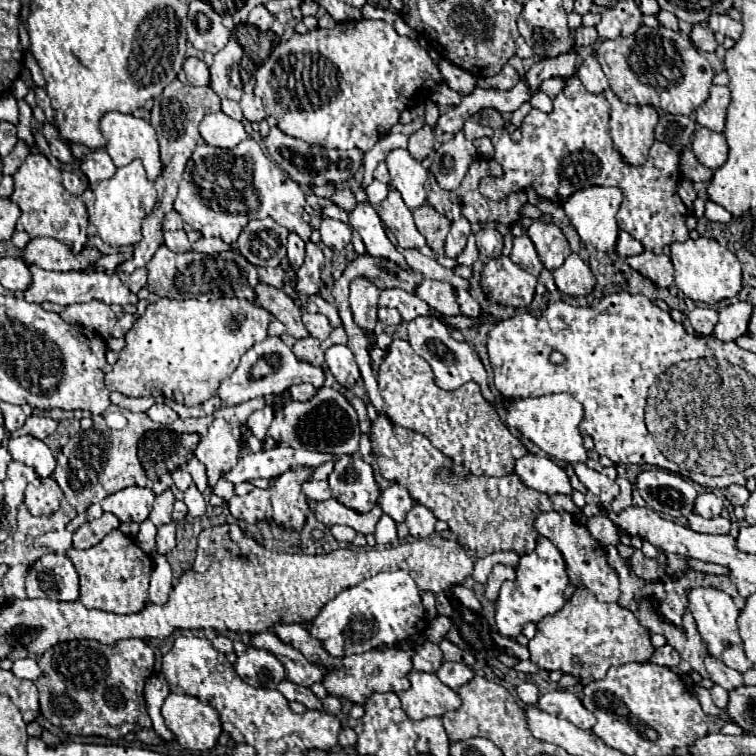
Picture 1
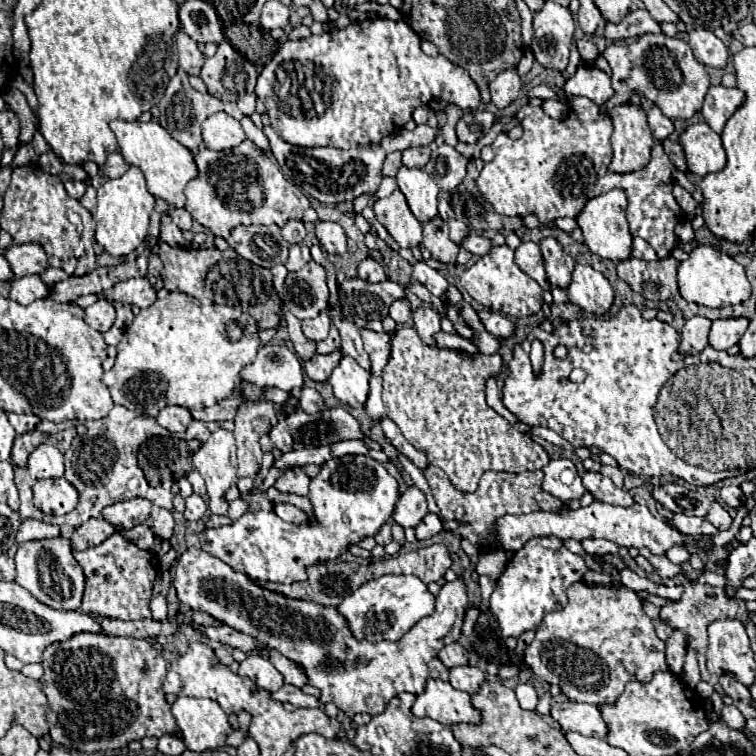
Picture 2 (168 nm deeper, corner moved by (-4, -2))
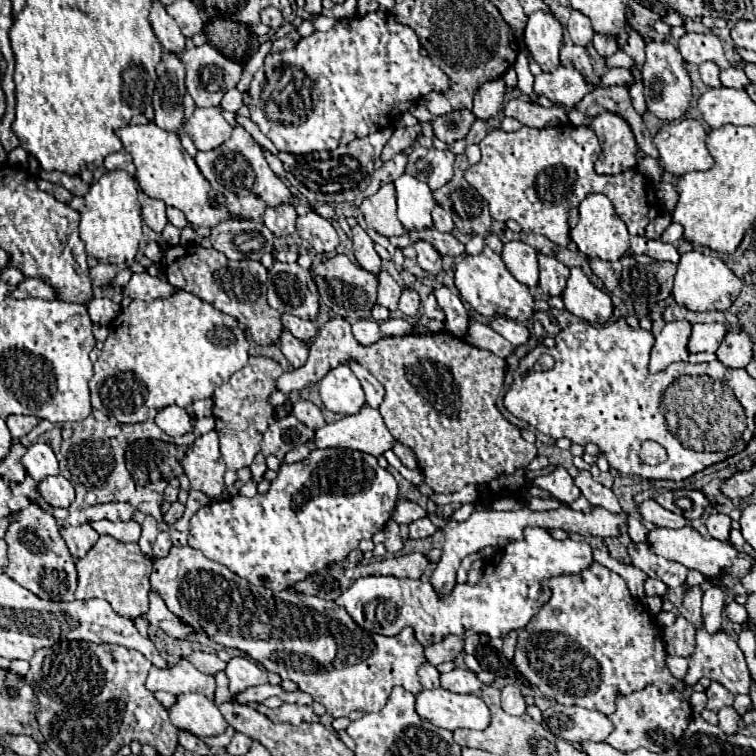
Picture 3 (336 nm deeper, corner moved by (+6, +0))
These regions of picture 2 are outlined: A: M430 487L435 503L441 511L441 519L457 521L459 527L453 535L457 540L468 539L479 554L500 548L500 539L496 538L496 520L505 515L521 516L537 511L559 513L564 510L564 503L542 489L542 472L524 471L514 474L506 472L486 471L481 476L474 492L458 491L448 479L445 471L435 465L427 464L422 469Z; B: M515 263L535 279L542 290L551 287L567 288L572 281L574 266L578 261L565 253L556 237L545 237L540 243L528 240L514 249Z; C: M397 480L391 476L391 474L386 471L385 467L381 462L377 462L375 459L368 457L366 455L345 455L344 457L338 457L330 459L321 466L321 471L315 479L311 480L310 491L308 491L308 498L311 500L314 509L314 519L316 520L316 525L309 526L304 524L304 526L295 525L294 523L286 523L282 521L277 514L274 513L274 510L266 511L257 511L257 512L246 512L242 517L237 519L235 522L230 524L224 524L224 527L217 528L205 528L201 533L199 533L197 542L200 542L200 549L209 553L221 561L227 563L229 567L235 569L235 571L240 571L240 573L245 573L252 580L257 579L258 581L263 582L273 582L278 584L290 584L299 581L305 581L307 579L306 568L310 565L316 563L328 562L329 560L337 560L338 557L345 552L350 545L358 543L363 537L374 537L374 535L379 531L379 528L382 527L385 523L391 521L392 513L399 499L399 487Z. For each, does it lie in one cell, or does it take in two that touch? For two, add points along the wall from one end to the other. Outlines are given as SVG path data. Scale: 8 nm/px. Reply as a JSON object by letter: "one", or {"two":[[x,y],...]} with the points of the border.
{"A":"one","B":{"two":[[538,243],[547,282],[551,286]]},"C":"one"}

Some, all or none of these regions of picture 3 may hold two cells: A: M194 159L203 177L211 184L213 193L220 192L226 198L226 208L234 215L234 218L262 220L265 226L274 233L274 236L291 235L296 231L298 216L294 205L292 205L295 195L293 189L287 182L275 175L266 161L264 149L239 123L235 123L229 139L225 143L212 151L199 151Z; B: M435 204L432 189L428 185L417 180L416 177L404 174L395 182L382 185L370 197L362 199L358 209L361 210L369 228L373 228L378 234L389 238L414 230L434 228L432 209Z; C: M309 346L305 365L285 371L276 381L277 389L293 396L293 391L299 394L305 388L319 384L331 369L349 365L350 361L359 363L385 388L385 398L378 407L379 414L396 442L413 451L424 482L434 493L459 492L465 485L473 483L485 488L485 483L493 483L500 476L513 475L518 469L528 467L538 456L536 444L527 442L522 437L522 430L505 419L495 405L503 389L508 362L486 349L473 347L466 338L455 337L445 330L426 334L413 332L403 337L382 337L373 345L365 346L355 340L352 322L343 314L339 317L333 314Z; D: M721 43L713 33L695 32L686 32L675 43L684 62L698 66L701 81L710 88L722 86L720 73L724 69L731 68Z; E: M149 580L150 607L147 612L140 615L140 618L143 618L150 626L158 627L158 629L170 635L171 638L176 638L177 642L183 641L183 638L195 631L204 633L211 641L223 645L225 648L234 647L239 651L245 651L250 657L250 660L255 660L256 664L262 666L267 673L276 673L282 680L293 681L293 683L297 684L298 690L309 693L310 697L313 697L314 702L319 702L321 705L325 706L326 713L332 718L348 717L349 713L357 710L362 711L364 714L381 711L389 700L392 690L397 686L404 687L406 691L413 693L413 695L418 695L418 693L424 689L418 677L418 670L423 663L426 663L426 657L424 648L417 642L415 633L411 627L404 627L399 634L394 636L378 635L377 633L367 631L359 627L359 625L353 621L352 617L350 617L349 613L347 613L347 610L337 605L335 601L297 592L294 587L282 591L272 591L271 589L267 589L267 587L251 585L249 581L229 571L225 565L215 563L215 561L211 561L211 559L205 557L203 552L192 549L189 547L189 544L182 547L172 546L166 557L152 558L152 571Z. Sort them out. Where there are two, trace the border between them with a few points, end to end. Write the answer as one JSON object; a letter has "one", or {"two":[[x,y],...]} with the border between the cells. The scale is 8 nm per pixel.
{"A":{"two":[[291,203],[282,202],[275,206],[269,206],[262,213],[262,219]]},"B":{"two":[[394,182],[396,217],[406,231]]},"C":"one","D":{"two":[[697,65],[704,60],[712,60],[721,70]]},"E":{"two":[[150,590],[152,589],[174,614],[195,630]]}}

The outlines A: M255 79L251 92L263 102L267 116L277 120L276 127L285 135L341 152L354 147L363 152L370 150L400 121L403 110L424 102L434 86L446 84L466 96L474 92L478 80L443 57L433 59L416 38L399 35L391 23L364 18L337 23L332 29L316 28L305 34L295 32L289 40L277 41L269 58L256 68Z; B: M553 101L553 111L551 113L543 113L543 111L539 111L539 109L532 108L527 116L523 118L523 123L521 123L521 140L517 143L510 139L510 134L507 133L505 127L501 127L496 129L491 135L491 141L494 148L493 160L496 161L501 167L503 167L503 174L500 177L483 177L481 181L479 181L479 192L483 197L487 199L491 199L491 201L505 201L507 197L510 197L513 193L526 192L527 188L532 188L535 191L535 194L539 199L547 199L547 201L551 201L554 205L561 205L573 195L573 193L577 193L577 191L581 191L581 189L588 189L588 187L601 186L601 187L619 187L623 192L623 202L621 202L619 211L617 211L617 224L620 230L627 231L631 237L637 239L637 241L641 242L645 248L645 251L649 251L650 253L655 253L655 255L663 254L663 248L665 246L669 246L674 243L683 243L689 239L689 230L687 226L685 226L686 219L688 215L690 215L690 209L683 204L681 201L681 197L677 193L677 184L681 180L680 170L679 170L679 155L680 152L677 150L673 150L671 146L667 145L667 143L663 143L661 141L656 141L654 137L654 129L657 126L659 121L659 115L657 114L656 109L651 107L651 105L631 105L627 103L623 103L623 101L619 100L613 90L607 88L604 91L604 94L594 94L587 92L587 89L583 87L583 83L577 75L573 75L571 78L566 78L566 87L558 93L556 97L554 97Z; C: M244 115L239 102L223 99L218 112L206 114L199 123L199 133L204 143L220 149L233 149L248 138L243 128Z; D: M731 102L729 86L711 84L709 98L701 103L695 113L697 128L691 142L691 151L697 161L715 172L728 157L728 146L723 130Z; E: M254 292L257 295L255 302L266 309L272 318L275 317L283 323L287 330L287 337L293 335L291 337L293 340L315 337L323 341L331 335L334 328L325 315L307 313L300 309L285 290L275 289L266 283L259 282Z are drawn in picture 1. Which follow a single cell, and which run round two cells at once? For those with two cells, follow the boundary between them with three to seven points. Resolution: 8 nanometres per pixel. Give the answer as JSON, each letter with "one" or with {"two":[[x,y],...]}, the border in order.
{"A":"one","B":{"two":[[604,94],[610,104],[608,134],[612,147],[625,163],[643,164],[655,140]]},"C":{"two":[[220,111],[222,110],[242,122]]},"D":{"two":[[697,127],[700,125],[706,126],[721,132]]},"E":{"two":[[302,309],[302,324],[311,336]]}}

